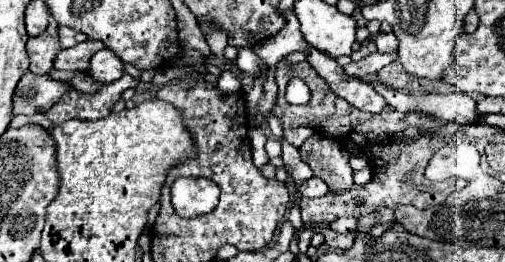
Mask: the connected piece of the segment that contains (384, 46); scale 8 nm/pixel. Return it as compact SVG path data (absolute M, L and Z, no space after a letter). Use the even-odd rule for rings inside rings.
M378 32L378 36L374 38L374 44L376 44L378 52L394 52L398 48L398 40L396 40L396 36L392 32L390 34Z

